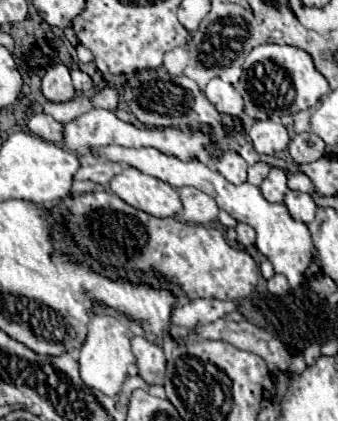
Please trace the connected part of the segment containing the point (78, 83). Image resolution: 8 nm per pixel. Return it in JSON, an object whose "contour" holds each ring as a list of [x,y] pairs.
{"contour":[[[79,68],[71,70],[71,78],[73,78],[73,88],[77,92],[89,92],[89,90],[93,90],[93,80],[85,72],[81,72]]]}

